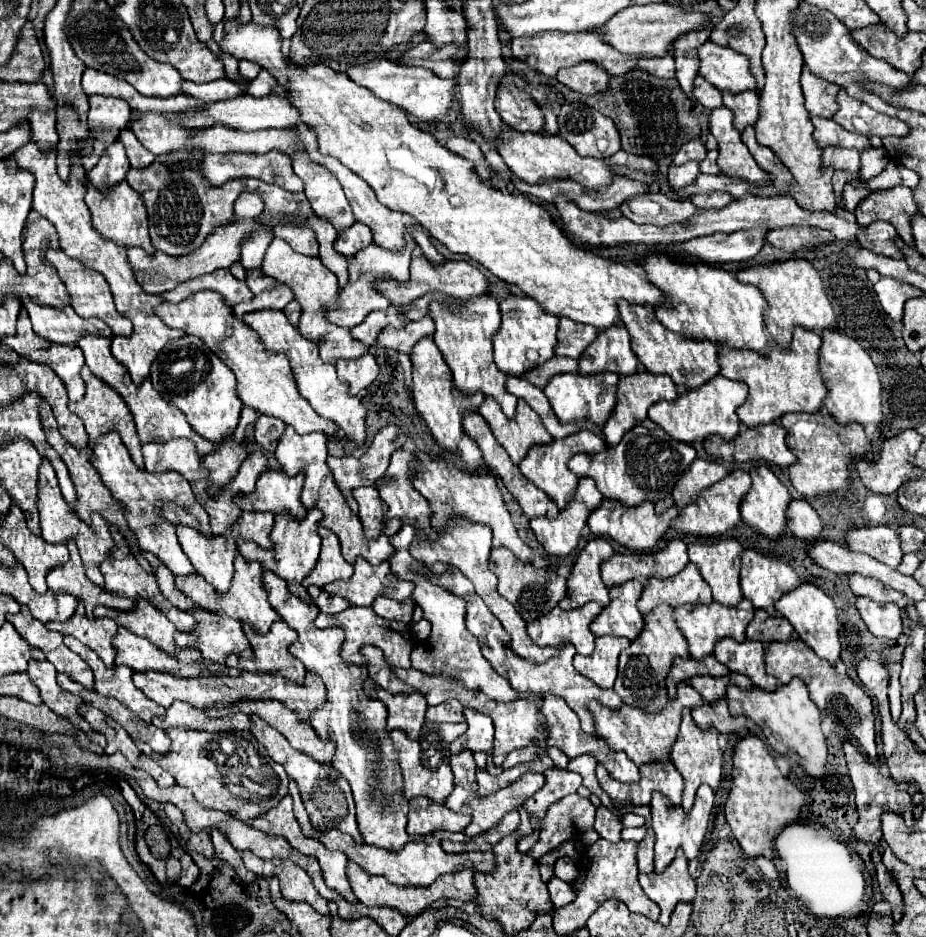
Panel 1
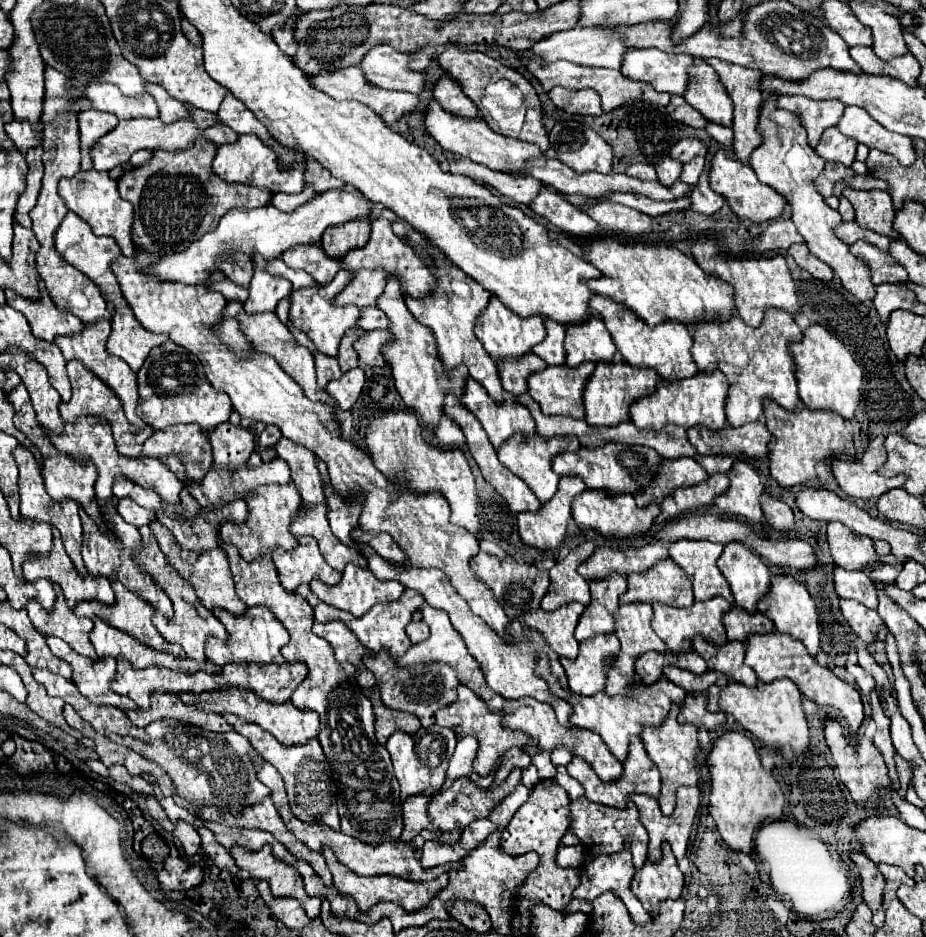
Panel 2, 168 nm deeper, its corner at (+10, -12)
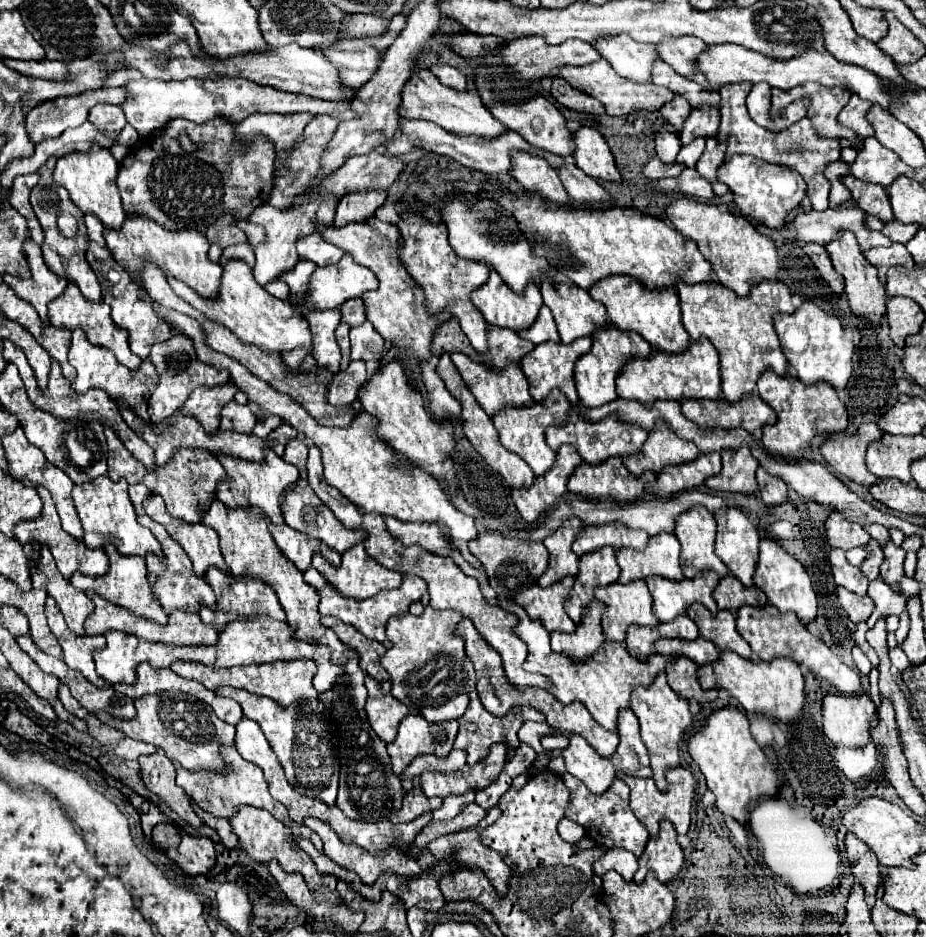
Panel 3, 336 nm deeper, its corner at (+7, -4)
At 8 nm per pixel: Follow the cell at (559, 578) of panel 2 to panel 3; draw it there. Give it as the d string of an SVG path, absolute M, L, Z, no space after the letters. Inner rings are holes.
M569 517L569 521L565 521L565 525L561 525L559 531L555 531L543 541L549 551L549 567L537 581L541 587L549 587L567 575L577 575L579 557L573 553L571 543L575 541L581 529L581 521L577 521L577 517Z

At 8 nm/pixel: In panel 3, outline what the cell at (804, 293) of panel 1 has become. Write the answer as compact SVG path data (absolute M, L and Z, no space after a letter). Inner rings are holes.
M677 199L665 207L669 221L675 225L679 233L691 237L699 251L711 261L713 271L721 285L733 289L737 295L745 297L751 291L749 279L751 277L765 277L775 279L779 271L779 257L773 241L755 231L755 227L745 219L737 217L729 211L721 211L717 205L699 203L693 199Z

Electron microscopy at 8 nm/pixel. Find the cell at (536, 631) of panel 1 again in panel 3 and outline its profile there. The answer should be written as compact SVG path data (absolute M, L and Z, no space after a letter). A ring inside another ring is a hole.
M563 577L561 581L557 581L557 585L549 585L549 589L533 585L521 591L515 601L527 611L531 619L541 619L549 633L553 631L573 633L575 623L563 609L565 595L571 591L571 587L573 587L573 577Z

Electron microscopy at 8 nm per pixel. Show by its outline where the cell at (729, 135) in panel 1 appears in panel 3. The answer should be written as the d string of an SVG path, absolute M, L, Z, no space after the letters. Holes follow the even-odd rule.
M733 155L723 163L717 177L733 191L735 203L743 215L771 229L781 229L789 223L791 213L801 205L807 191L803 177L793 167L767 163L751 155Z

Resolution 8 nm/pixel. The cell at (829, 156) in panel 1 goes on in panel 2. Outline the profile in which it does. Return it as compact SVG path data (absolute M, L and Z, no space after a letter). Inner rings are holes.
M830 127L824 131L824 135L816 147L816 153L820 157L824 157L826 161L838 161L838 163L850 167L856 159L856 147L858 147L856 141L852 141L850 137L844 137L836 127Z

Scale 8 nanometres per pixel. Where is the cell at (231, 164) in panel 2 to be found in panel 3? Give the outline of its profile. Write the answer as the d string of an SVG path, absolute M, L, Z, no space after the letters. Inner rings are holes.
M253 113L253 117L247 117L237 125L237 133L243 137L245 143L251 141L253 135L265 135L275 143L277 153L283 155L303 135L305 125L313 117L313 113Z

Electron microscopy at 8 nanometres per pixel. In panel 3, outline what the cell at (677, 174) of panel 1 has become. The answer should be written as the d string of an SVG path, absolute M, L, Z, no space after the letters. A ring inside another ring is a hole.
M661 129L661 133L657 133L657 139L655 139L655 149L657 149L657 157L663 163L675 163L675 157L681 149L681 141L677 133L669 129Z

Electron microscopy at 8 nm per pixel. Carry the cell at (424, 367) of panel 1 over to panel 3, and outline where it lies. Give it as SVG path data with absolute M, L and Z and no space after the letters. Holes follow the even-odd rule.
M369 217L369 221L357 225L343 225L341 229L335 229L335 225L325 225L321 233L327 241L333 241L333 245L339 245L345 253L349 253L355 263L371 269L377 275L379 287L361 295L361 299L365 301L367 321L373 323L375 331L385 341L401 347L401 353L407 357L409 367L415 367L417 363L431 359L433 355L429 345L433 339L433 331L441 323L449 321L451 313L427 313L423 289L413 281L413 277L409 277L399 257L399 229L377 217Z

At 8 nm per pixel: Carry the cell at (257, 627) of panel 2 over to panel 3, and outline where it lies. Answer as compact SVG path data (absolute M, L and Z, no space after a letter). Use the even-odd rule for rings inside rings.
M209 569L209 573L205 573L205 579L209 581L209 585L213 587L215 595L217 595L217 607L215 609L207 609L205 605L201 605L199 615L203 619L203 623L211 623L217 627L217 631L221 631L227 623L235 621L235 619L249 619L249 617L259 617L259 615L269 615L273 619L285 621L285 611L277 599L277 595L273 593L273 589L269 585L265 585L265 581L257 581L255 577L233 577L221 569Z

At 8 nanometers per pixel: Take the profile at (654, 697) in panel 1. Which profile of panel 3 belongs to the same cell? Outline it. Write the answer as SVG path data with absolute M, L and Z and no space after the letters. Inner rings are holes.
M631 581L629 585L613 583L595 589L595 599L605 603L601 625L607 641L625 643L625 629L629 625L657 625L645 581Z

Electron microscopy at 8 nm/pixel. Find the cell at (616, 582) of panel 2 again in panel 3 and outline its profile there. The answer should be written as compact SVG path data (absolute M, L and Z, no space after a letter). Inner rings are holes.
M599 549L597 553L585 553L585 557L579 557L581 569L575 577L573 593L569 593L569 601L565 601L565 611L569 617L573 617L575 623L581 621L583 607L593 601L593 589L595 587L607 587L609 583L619 579L617 561L615 561L615 549Z

